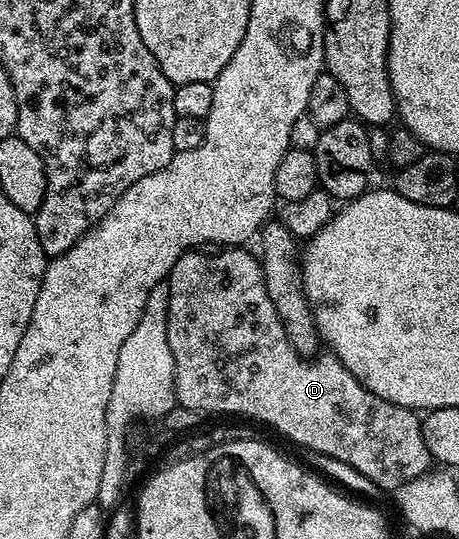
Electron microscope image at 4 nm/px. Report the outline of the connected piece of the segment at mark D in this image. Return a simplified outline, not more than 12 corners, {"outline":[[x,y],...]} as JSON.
{"outline":[[246,248],[170,270],[177,405],[397,491],[422,418],[285,336]]}

